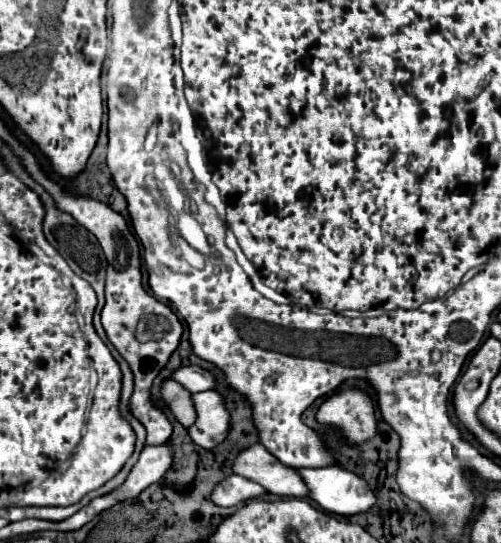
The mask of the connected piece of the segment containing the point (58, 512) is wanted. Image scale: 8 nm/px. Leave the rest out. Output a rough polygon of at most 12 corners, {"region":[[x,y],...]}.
{"region":[[90,497],[70,507],[26,507],[26,519],[64,521],[82,507]]}

